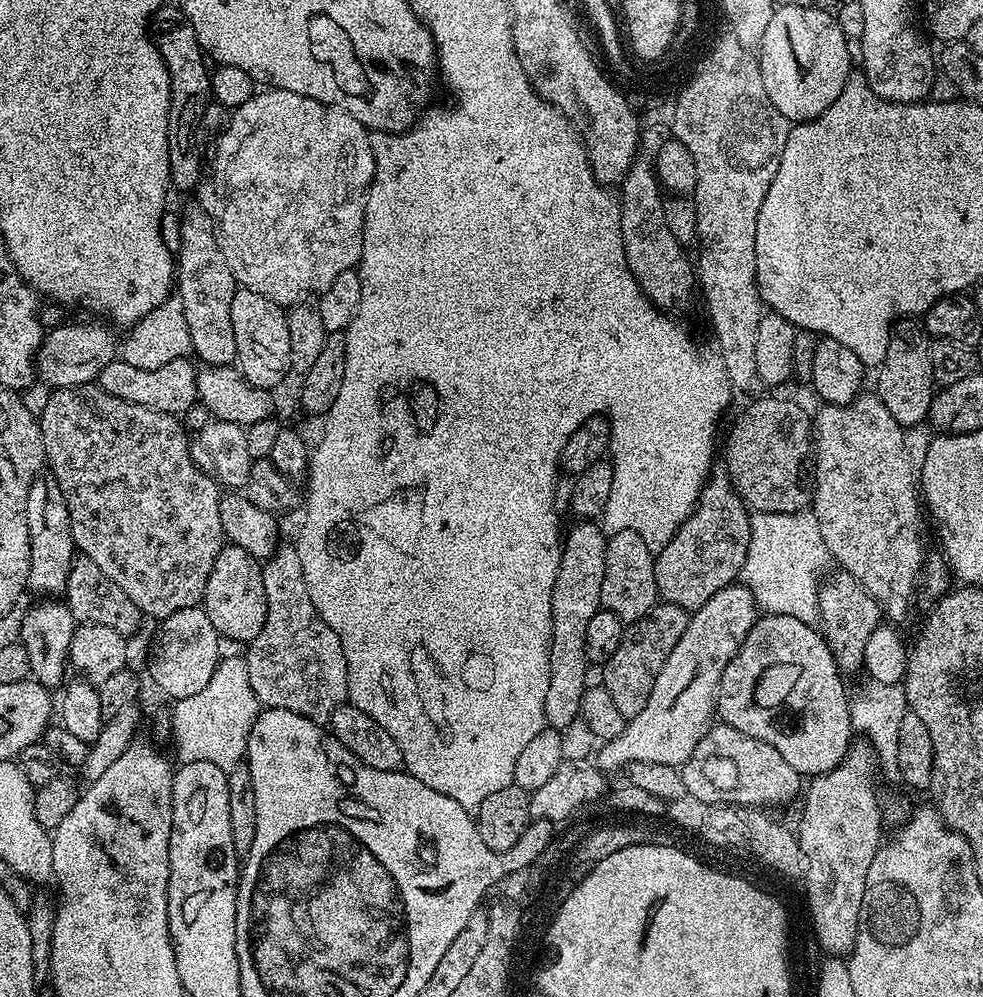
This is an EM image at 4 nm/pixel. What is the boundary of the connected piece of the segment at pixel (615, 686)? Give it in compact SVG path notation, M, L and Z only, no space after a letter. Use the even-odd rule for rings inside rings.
M660 602L641 620L635 620L627 625L622 646L618 646L618 650L614 650L614 658L610 658L608 663L603 665L602 685L610 694L610 698L614 698L614 706L622 710L625 718L642 714L642 709L650 698L650 690L654 690L654 682L658 682L662 666L666 666L666 658L670 658L674 646L678 646L678 638L686 634L689 615L690 613L684 608Z

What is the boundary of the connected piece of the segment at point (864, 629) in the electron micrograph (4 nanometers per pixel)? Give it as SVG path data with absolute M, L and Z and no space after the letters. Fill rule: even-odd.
M836 570L829 580L827 577L820 585L818 624L830 646L836 665L845 673L856 672L864 668L864 651L874 630L881 627L882 613L876 599L850 573Z

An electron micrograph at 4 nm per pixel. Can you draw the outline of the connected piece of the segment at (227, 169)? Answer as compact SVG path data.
M269 87L267 90L257 91L245 104L234 109L229 115L228 125L219 133L217 140L220 141L216 144L216 184L220 187L220 204L224 209L221 210L220 217L215 217L214 227L220 237L220 246L226 254L226 262L232 267L239 287L254 290L254 294L262 294L262 298L270 298L270 302L275 304L291 306L326 291L330 282L338 278L338 274L351 272L359 265L364 241L364 201L368 198L368 187L376 178L376 163L369 129L358 122L358 118L314 98Z

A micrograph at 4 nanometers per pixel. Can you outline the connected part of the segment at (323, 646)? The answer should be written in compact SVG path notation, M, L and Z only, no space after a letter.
M281 546L269 560L263 561L262 586L266 586L266 622L258 638L250 641L246 648L250 686L258 702L264 708L290 710L317 722L331 721L334 710L341 708L348 700L348 663L338 634L326 626L326 622L316 612L314 602L310 602L306 574L295 547Z

